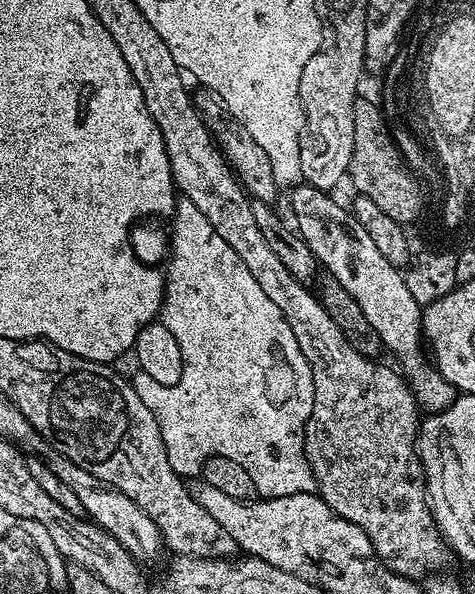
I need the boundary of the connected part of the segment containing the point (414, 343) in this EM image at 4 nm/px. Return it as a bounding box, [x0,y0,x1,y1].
[290,184,456,412]

